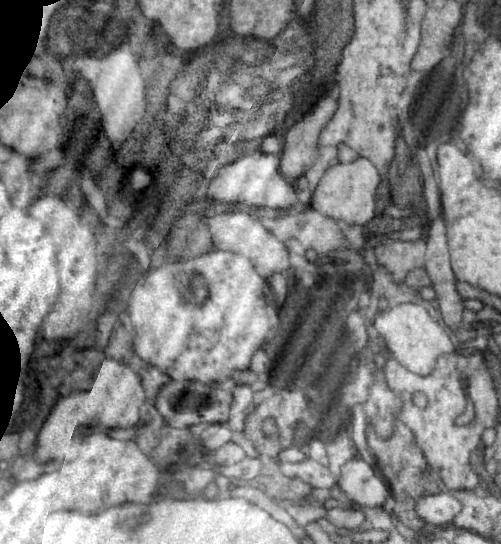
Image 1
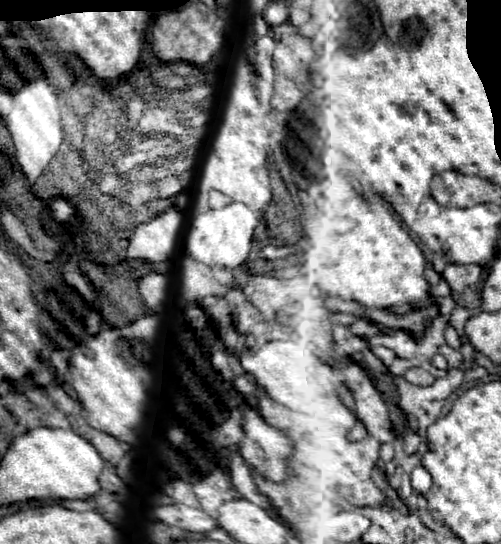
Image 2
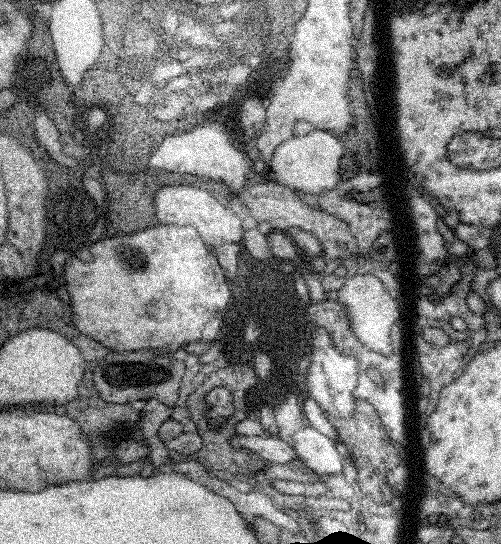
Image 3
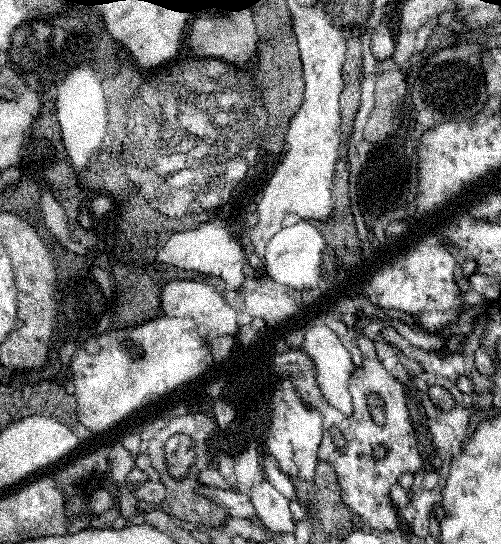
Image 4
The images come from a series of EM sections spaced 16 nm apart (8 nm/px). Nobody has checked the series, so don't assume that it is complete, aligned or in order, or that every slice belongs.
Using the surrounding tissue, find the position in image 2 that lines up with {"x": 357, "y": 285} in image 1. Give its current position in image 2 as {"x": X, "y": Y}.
{"x": 224, "y": 327}

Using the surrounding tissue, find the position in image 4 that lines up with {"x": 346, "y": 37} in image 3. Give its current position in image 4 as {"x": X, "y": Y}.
{"x": 338, "y": 131}

